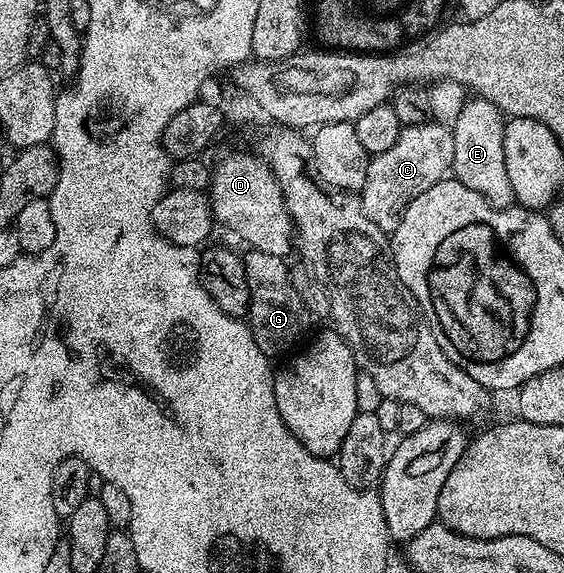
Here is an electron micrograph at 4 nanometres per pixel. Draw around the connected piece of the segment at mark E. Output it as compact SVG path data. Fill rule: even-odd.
M480 97L466 98L463 113L459 113L451 126L455 141L452 178L457 179L467 189L475 189L492 207L509 209L514 206L515 196L511 181L507 177L507 161L503 153L503 133L507 119L491 101Z

